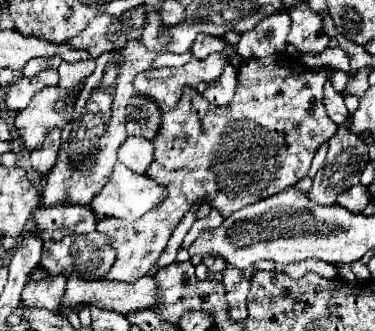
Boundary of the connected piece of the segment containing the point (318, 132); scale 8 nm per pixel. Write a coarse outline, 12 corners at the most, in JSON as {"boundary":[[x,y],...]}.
{"boundary":[[241,62],[213,106],[183,88],[147,176],[169,198],[97,230],[131,284],[195,200],[223,218],[307,176],[335,136],[327,70]]}

